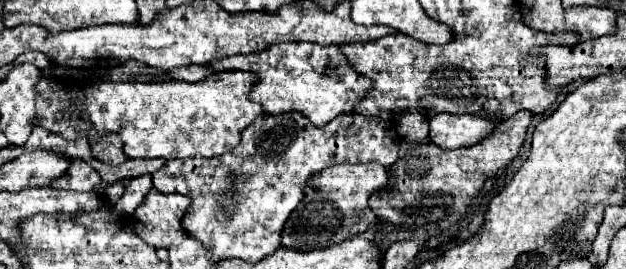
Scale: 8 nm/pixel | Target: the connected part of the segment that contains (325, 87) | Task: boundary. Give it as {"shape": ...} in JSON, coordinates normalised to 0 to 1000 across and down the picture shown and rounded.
{"shape":[[[452,156],[407,201],[353,216],[347,230],[334,230],[334,245],[340,268],[388,260],[411,275],[414,297],[398,342],[404,379],[414,379],[427,424],[452,424],[462,409],[484,416],[503,468],[519,468],[526,446],[532,446],[532,431],[564,416],[564,394],[593,327],[593,297],[580,290],[558,245],[542,171],[513,178],[510,164]]]}

